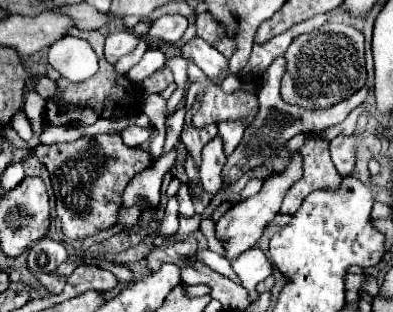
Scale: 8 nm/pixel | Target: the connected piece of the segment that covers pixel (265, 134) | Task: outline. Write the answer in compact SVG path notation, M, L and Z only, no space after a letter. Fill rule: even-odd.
M277 57L263 75L263 87L261 87L261 91L257 95L259 97L259 113L249 123L249 127L245 129L243 141L227 157L227 163L223 167L223 185L225 187L239 181L245 173L249 173L251 169L261 165L265 159L269 159L275 153L275 149L285 145L291 137L295 137L299 133L307 133L307 131L323 131L323 129L327 129L331 125L341 123L355 107L359 107L365 101L365 95L367 95L367 87L363 87L361 91L357 91L355 95L351 95L349 99L345 99L345 101L341 101L341 103L337 103L333 107L327 107L327 109L301 109L297 105L287 105L285 101L281 101L279 87L281 87L283 73L285 73L285 59Z

